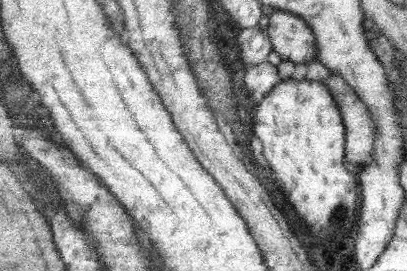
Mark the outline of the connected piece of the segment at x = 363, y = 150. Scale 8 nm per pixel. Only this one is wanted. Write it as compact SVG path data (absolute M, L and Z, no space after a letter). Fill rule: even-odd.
M331 71L324 83L336 99L347 125L347 160L359 166L367 164L374 156L378 140L375 117L372 117L368 104L363 102L342 74Z

